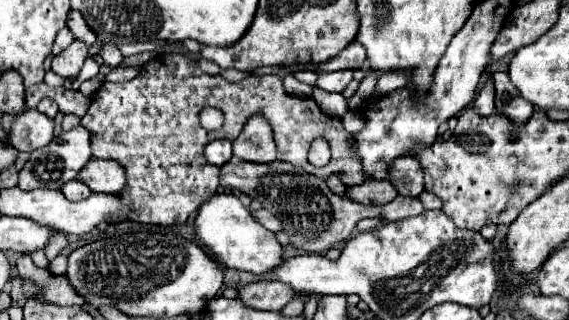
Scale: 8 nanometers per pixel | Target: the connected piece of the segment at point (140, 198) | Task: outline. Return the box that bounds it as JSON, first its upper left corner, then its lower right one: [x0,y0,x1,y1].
[82,54,366,226]

